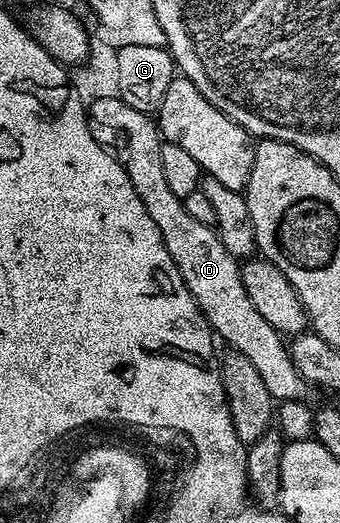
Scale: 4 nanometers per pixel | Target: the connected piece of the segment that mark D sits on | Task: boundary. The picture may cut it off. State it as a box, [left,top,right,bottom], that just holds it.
[89,96,305,399]

